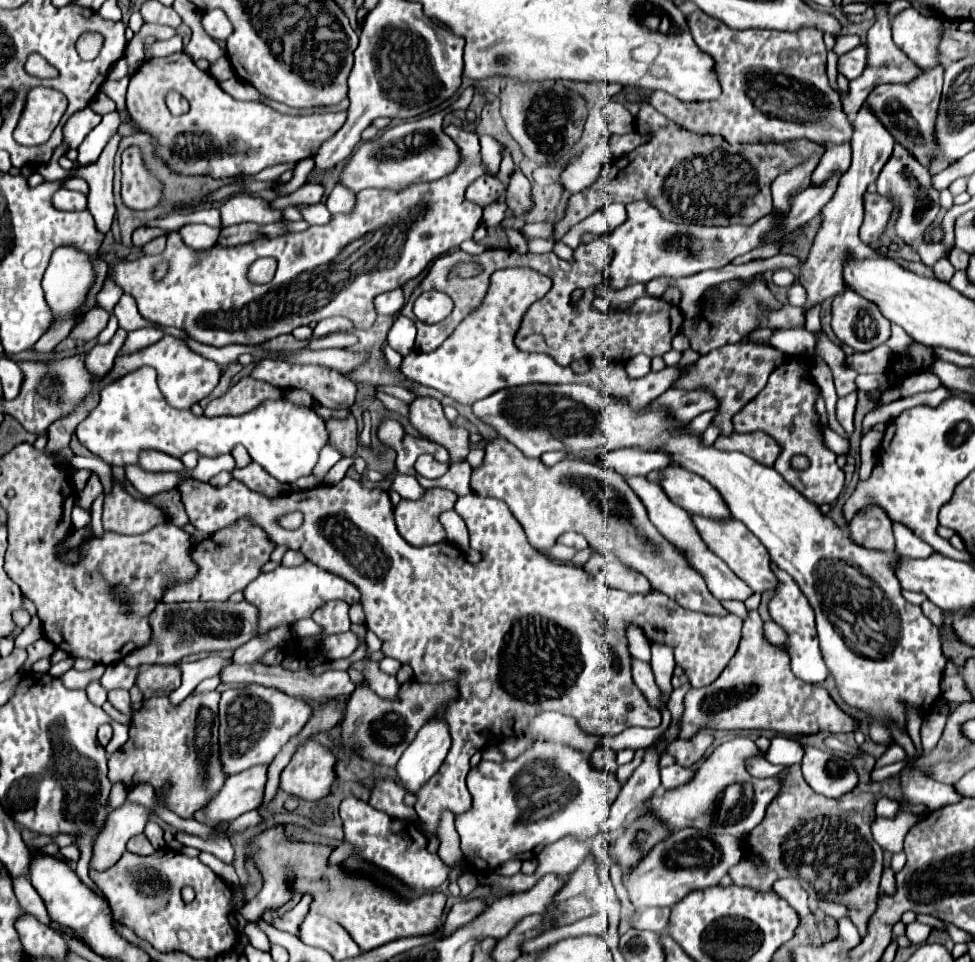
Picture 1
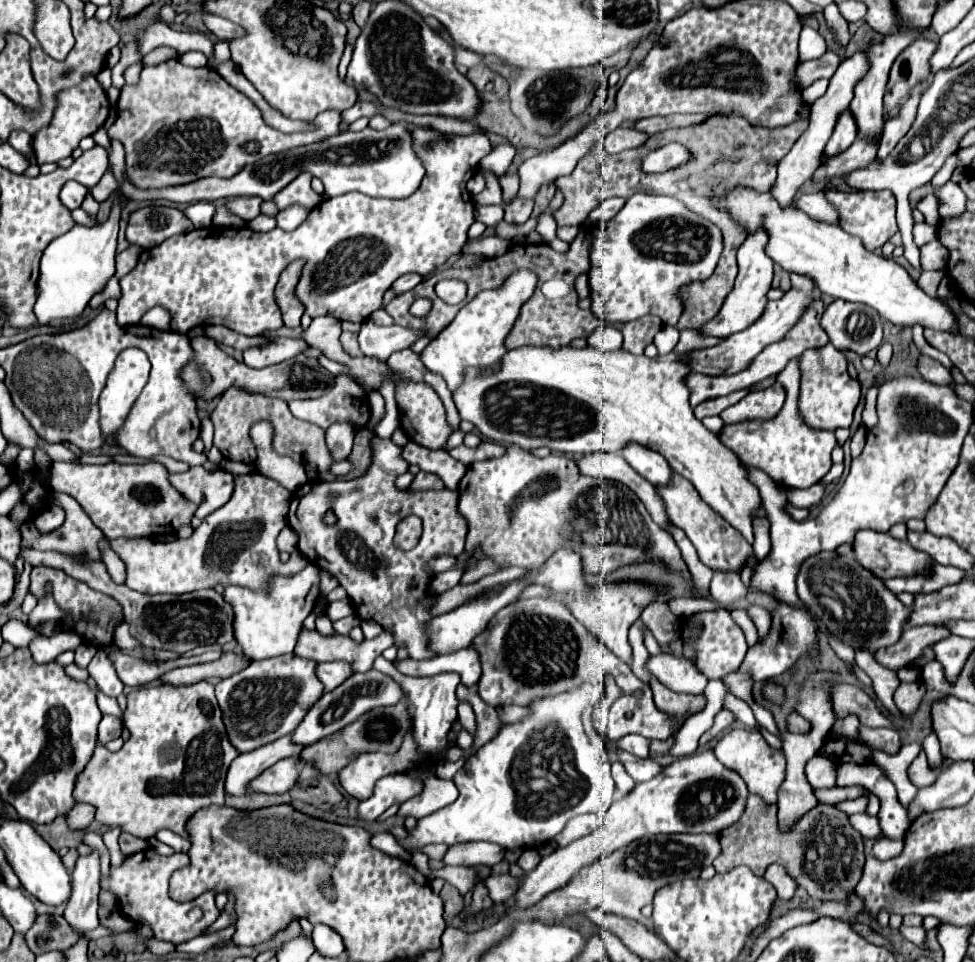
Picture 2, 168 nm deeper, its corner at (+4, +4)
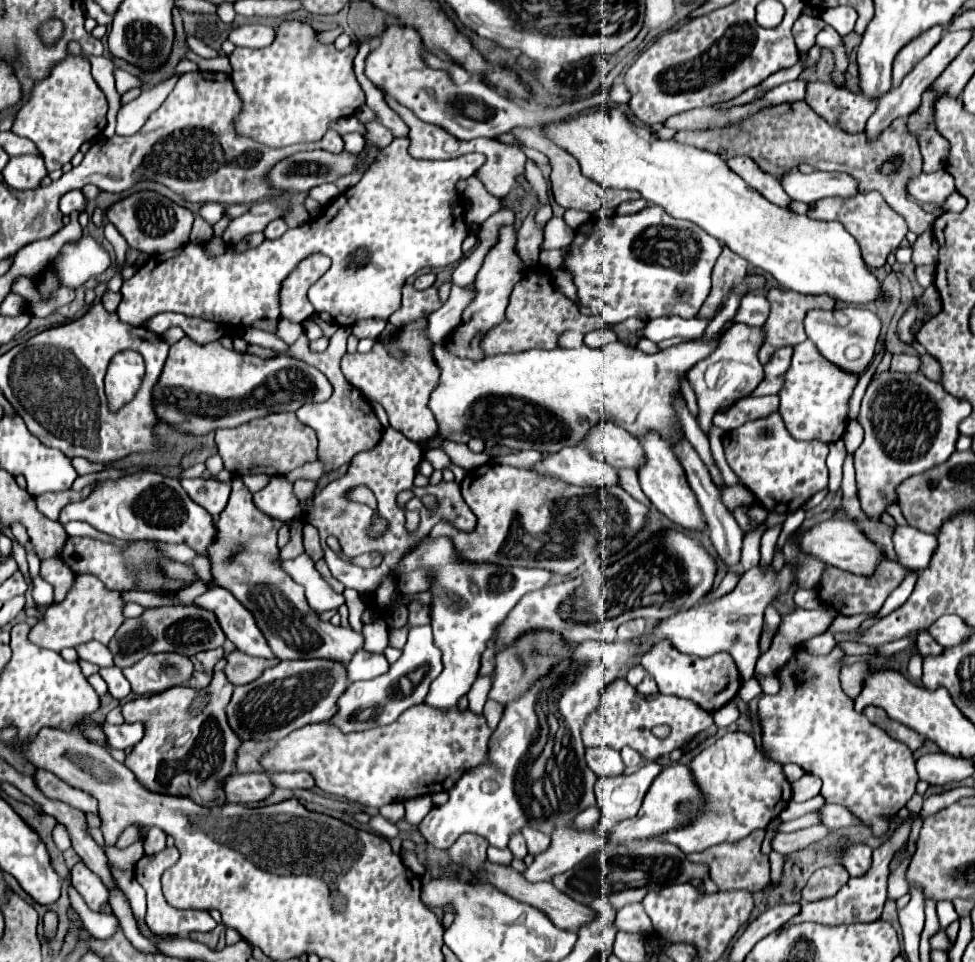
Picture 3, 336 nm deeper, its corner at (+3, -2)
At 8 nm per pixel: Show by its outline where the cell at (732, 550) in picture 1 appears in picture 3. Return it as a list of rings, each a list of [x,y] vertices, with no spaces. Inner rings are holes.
[[[653,430],[639,436],[639,444],[643,446],[643,452],[645,452],[645,464],[637,470],[637,476],[639,476],[641,490],[651,500],[651,504],[677,526],[685,526],[685,528],[693,528],[693,530],[705,528],[705,520],[703,520],[701,508],[697,506],[697,498],[695,498],[695,494],[685,478],[685,472],[681,470],[681,464],[677,462],[677,456],[673,454],[671,446]]]

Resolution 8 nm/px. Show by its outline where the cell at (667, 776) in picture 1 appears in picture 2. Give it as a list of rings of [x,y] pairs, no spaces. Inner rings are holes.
[[[616,750],[616,756],[618,760],[626,766],[628,774],[634,778],[634,782],[646,782],[646,780],[652,780],[656,778],[664,766],[660,766],[658,762],[650,760],[650,758],[638,758],[638,756],[632,756],[624,750]]]

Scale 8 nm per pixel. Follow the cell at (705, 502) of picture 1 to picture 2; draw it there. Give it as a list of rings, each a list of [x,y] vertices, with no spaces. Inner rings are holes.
[[[628,444],[628,448],[622,450],[622,456],[642,478],[652,482],[654,486],[664,486],[672,482],[672,466],[658,452],[652,452],[650,448],[640,448],[640,444]]]

